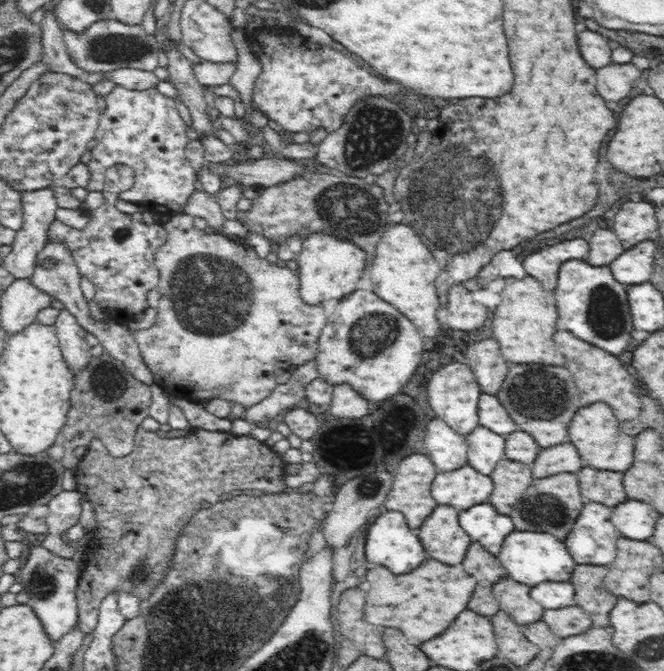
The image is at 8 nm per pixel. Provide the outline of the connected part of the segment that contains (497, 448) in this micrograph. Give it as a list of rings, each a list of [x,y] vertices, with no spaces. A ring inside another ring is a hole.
[[[479,425],[472,433],[465,435],[467,440],[468,464],[480,474],[489,476],[500,460],[505,458],[505,437]]]

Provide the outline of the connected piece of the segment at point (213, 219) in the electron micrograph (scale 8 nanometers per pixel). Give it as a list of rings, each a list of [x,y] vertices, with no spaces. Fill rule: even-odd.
[[[194,190],[193,196],[189,198],[189,201],[185,204],[185,209],[181,212],[200,218],[208,224],[208,227],[214,228],[215,234],[224,235],[222,226],[227,220],[220,204],[218,204],[217,194],[208,194],[204,190]]]

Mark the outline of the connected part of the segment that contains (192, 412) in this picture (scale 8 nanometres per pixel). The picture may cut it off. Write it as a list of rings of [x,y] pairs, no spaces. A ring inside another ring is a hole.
[[[170,397],[169,401],[171,404],[175,404],[182,409],[182,412],[186,415],[188,422],[194,429],[226,433],[230,432],[232,428],[232,421],[226,418],[218,418],[210,414],[203,406],[203,402],[187,401],[186,399],[179,399],[176,397]]]

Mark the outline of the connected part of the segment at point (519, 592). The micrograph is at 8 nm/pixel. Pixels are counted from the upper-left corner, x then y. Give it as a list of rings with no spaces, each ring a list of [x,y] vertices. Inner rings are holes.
[[[509,575],[493,585],[493,595],[507,612],[521,626],[543,620],[545,608],[530,596],[532,588],[516,582]]]

